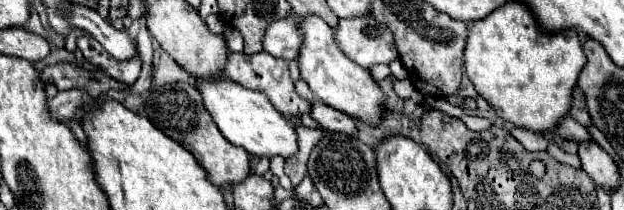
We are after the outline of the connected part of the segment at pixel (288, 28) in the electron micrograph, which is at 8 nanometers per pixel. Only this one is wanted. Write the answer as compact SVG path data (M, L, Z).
M292 17L272 21L264 31L262 49L274 57L282 57L284 61L292 61L298 55L298 47L302 43L302 33L298 31Z

